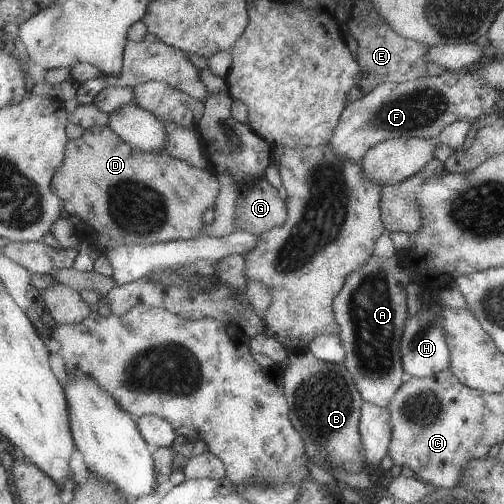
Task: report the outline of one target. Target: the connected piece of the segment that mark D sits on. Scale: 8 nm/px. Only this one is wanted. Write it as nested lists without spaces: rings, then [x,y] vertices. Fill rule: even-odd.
[[[109,125],[92,126],[84,130],[79,140],[70,140],[66,160],[53,181],[54,192],[63,200],[65,216],[78,218],[85,226],[93,228],[99,246],[141,245],[163,243],[199,236],[203,225],[203,212],[216,207],[220,192],[218,176],[212,168],[199,169],[172,158],[165,151],[137,150]]]

